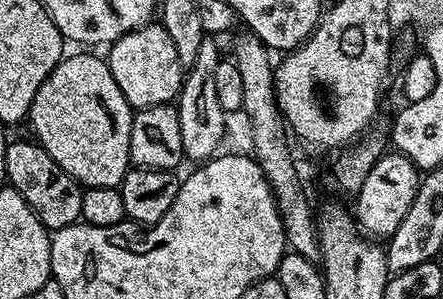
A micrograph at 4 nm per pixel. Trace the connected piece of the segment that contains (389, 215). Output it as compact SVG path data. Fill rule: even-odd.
M395 151L385 152L374 163L374 167L370 167L370 171L364 176L360 192L354 197L356 224L369 238L387 239L394 231L398 231L398 223L402 223L406 211L410 211L410 203L414 203L421 176L421 170L417 169L414 162Z

